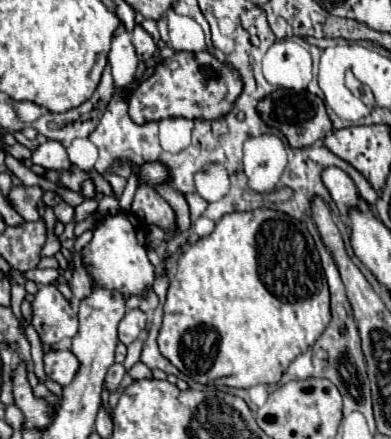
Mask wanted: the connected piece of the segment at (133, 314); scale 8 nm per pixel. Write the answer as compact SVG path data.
M130 309L118 325L118 339L124 345L130 345L144 327L146 327L146 313L140 309Z

